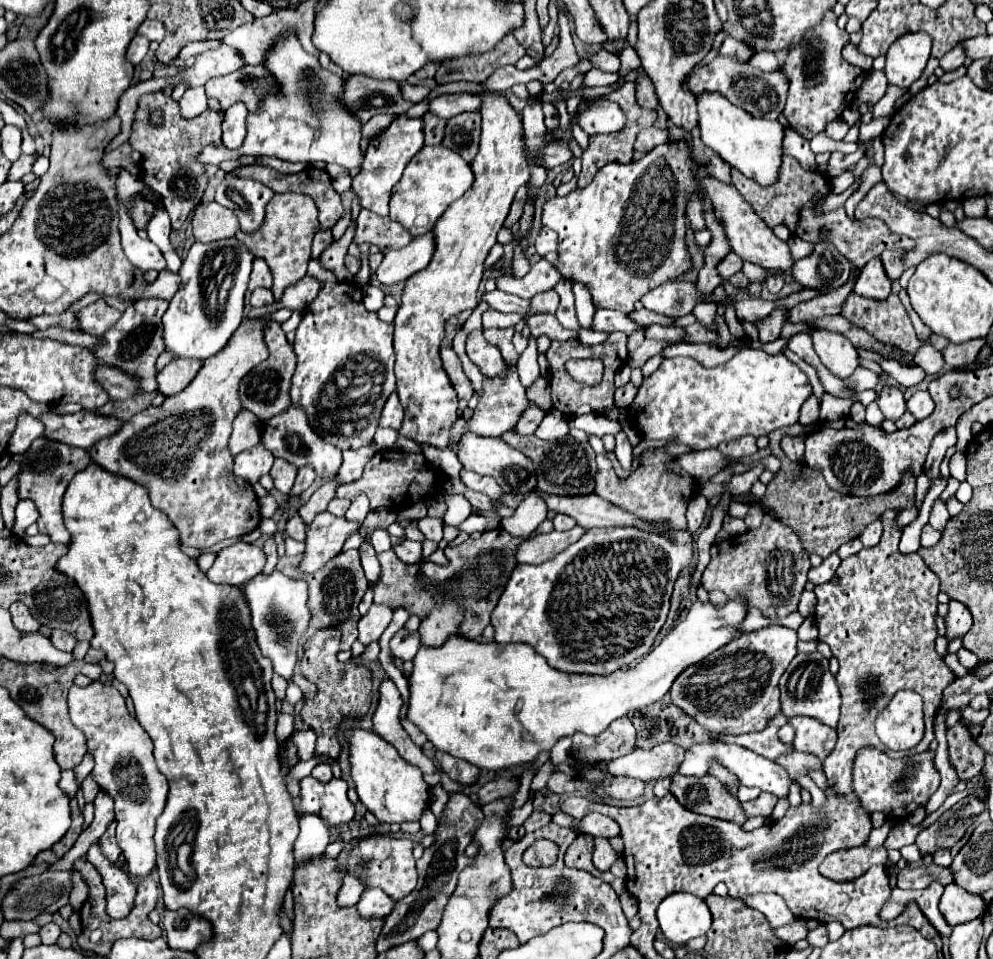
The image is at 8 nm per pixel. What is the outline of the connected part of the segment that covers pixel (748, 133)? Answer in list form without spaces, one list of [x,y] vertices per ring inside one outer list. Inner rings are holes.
[[[699,93],[695,95],[701,141],[711,147],[723,161],[739,169],[745,177],[755,179],[761,185],[771,185],[777,179],[781,165],[781,141],[785,127],[775,119],[759,119],[735,107],[731,101],[721,97],[721,93]]]

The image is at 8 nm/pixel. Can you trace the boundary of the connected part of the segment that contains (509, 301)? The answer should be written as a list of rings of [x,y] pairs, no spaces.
[[[495,289],[495,291],[485,291],[485,293],[481,295],[481,301],[489,303],[491,309],[497,309],[497,311],[501,311],[501,313],[511,313],[511,311],[515,311],[515,313],[525,313],[525,311],[529,309],[529,301],[527,301],[527,299],[521,299],[521,297],[517,297],[517,295],[503,293],[503,291],[499,291],[499,289]]]

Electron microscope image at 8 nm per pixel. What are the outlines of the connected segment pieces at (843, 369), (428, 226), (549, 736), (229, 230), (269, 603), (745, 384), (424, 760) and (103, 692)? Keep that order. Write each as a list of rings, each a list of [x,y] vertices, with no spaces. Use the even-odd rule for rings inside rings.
[[[817,331],[813,333],[813,347],[821,363],[839,379],[847,379],[859,367],[859,355],[851,341],[841,333]]]
[[[443,145],[437,147],[423,147],[417,157],[409,161],[403,171],[401,181],[391,191],[391,213],[393,221],[401,223],[409,233],[421,235],[433,229],[435,221],[445,213],[445,209],[457,201],[469,187],[473,185],[473,171],[469,163],[461,159],[459,153],[445,149]]]
[[[743,599],[729,601],[719,611],[711,603],[697,601],[685,621],[663,637],[639,665],[605,677],[555,671],[525,643],[497,647],[493,641],[485,645],[463,635],[449,635],[441,647],[423,645],[413,657],[407,717],[439,751],[465,759],[479,769],[497,771],[533,763],[537,753],[551,749],[559,737],[575,731],[599,735],[611,721],[659,701],[685,667],[705,659],[739,635],[737,627],[745,615]]]
[[[201,203],[193,215],[193,235],[201,243],[211,243],[219,239],[235,237],[239,231],[239,221],[231,209],[219,203]]]
[[[279,571],[271,575],[257,575],[245,583],[245,597],[251,609],[253,629],[257,633],[257,643],[265,657],[271,659],[273,671],[291,677],[293,667],[297,665],[297,653],[301,649],[301,635],[307,629],[309,609],[307,609],[307,583],[299,579],[289,579]]]
[[[741,349],[737,355],[719,367],[703,367],[691,357],[665,359],[661,367],[643,379],[633,403],[627,407],[627,419],[643,441],[683,443],[691,449],[715,449],[721,443],[735,441],[743,435],[767,435],[773,429],[799,421],[799,409],[811,395],[807,375],[791,363],[783,353],[769,355],[761,349]]]
[[[385,677],[379,685],[379,703],[373,713],[373,731],[383,737],[387,743],[391,743],[401,757],[405,757],[409,763],[417,765],[423,771],[423,779],[433,787],[439,783],[439,771],[435,763],[417,747],[411,737],[405,733],[399,721],[399,709],[401,709],[401,697],[393,683],[393,679]]]
[[[93,681],[89,687],[73,685],[69,691],[69,717],[87,739],[87,747],[93,751],[95,769],[93,777],[103,791],[115,801],[117,819],[117,843],[123,851],[129,875],[143,879],[155,867],[155,821],[163,813],[167,803],[167,779],[159,773],[153,759],[153,741],[141,729],[125,705],[123,695],[113,685]]]

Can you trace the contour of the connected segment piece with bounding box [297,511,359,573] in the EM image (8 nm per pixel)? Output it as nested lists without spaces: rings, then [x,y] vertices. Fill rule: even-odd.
[[[319,513],[309,525],[305,539],[305,553],[299,563],[301,573],[313,573],[327,565],[335,555],[341,553],[345,539],[357,533],[359,525],[349,523],[345,517],[333,517],[331,513]]]

